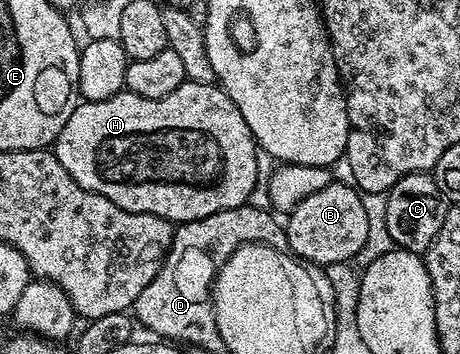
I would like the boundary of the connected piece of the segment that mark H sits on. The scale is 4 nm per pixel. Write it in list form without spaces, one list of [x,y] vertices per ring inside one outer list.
[[[189,79],[176,90],[172,90],[172,94],[159,100],[149,100],[143,96],[137,96],[135,92],[123,90],[107,100],[87,100],[79,103],[74,109],[72,118],[64,122],[64,130],[60,130],[60,134],[54,139],[52,145],[54,157],[58,159],[60,166],[64,166],[64,170],[72,174],[74,181],[84,186],[89,192],[100,194],[129,212],[151,212],[153,216],[163,216],[171,222],[206,219],[225,208],[245,205],[253,188],[259,182],[256,160],[258,148],[252,130],[248,130],[248,122],[244,122],[244,114],[240,114],[240,110],[232,102],[229,94],[217,83],[199,84]]]

